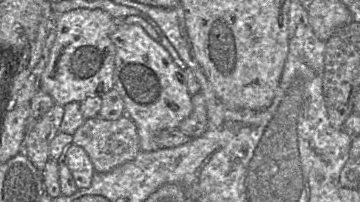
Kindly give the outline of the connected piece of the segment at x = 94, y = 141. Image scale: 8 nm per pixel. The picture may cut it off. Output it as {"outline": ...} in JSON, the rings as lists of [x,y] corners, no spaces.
{"outline":[[[126,114],[117,120],[105,120],[99,115],[88,118],[76,129],[72,137],[72,143],[86,151],[94,170],[100,173],[110,172],[114,168],[133,160],[141,150],[136,125]]]}

